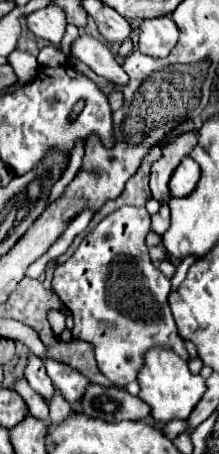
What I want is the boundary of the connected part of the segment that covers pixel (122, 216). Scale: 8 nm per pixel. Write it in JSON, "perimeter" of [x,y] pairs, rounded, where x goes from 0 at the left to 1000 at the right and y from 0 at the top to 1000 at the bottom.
{"perimeter":[[[553,456],[498,478],[479,478],[406,518],[388,518],[352,553],[288,584],[269,584],[242,606],[242,641],[342,698],[342,742],[434,760],[434,791],[452,817],[534,852],[571,852],[580,844],[616,839],[626,813],[653,795],[653,778],[708,760],[781,764],[799,778],[817,778],[817,786],[863,795],[863,778],[808,733],[763,667],[763,650],[781,641],[781,610],[735,601],[680,570],[680,553],[662,540],[680,504],[689,474],[662,456]]]}

